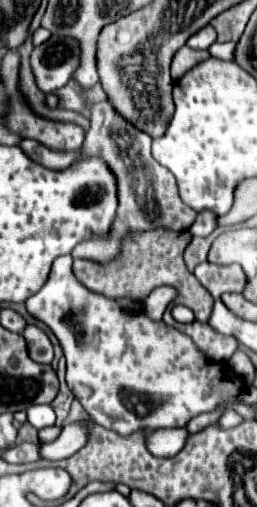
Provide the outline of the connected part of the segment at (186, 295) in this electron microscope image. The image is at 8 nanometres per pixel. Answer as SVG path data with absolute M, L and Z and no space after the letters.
M151 229L151 233L135 233L127 245L123 245L123 257L119 261L111 261L111 265L97 265L95 261L73 261L73 271L77 279L91 291L103 293L111 299L131 297L143 301L151 289L159 285L171 285L179 291L175 303L183 303L185 307L193 309L197 321L207 321L211 315L211 295L203 293L201 283L187 271L183 263L183 251L189 243L191 233L171 233L171 229Z

